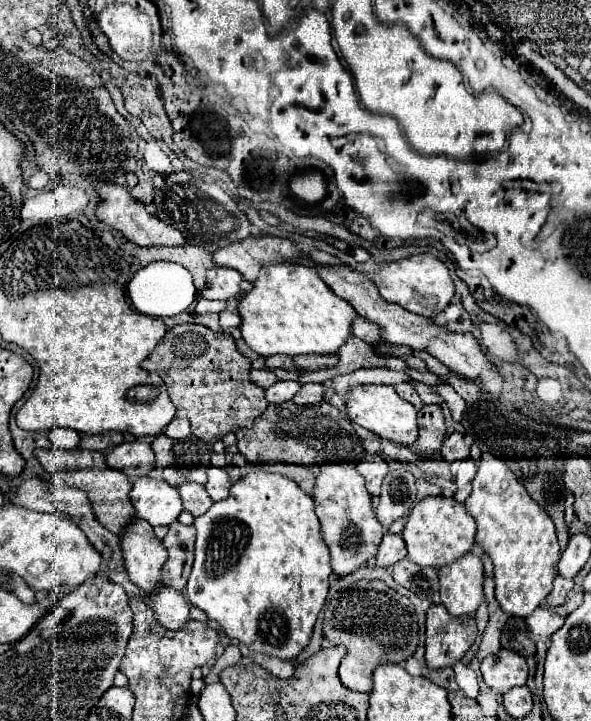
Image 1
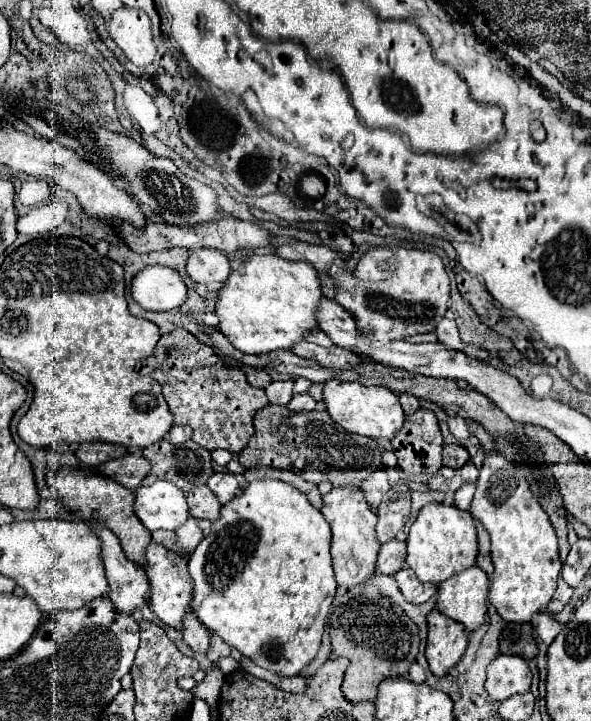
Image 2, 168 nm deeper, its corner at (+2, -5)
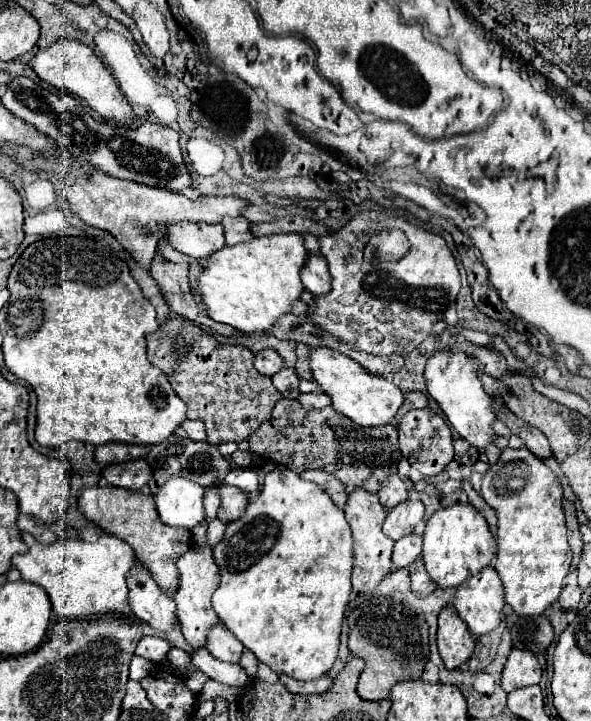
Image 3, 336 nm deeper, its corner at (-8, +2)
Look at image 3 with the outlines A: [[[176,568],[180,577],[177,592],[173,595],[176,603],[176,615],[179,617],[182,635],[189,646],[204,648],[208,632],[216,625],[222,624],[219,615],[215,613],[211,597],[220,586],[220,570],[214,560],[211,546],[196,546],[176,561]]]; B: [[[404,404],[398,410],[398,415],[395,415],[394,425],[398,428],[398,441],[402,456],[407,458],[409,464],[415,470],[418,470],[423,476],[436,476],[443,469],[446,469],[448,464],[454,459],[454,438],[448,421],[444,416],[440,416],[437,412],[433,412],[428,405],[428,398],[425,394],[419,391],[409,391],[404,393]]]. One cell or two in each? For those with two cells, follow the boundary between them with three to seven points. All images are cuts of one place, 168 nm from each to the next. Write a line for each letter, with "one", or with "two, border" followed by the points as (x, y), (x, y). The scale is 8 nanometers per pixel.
A: one
B: two, border (427, 407), (410, 409), (401, 418), (398, 425)

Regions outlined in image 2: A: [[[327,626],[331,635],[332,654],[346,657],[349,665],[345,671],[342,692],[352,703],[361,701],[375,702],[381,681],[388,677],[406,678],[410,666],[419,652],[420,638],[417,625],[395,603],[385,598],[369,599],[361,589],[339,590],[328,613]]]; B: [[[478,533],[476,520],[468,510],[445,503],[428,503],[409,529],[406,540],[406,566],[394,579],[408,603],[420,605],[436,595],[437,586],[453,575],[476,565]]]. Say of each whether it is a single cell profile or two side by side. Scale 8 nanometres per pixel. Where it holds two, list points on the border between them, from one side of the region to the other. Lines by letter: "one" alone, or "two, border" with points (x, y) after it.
A: one
B: two, border (406, 566), (423, 582), (433, 582), (438, 585)

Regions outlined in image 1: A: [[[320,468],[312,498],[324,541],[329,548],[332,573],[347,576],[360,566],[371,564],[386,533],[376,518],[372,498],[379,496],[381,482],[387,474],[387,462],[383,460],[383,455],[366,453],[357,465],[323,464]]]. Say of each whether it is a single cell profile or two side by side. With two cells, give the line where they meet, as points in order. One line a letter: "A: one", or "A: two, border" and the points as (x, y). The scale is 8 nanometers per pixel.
A: two, border (356, 465), (356, 471), (363, 479), (366, 489), (372, 497)

